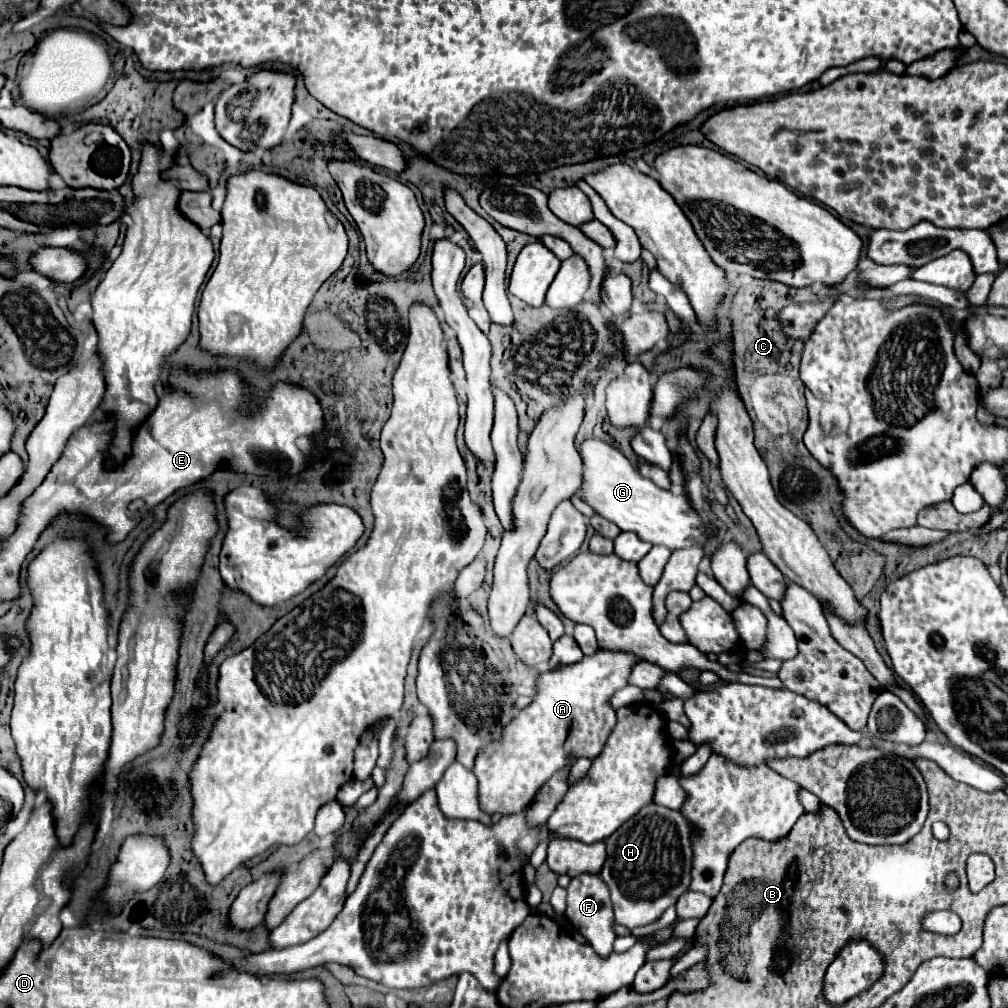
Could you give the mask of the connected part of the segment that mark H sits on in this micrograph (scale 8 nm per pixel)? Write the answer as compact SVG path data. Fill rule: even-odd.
M647 804L637 816L631 816L619 832L613 832L607 842L607 860L601 876L611 890L615 922L633 930L637 926L651 924L669 906L673 906L691 882L691 826L681 812Z

